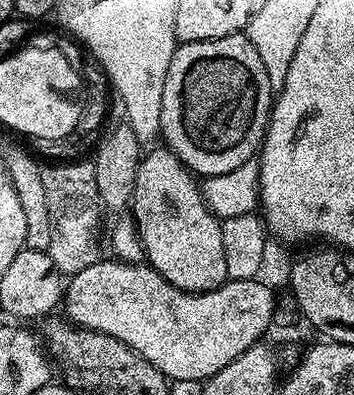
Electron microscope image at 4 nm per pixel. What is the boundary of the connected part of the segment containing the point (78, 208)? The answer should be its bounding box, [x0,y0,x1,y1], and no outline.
[41,161,104,277]

